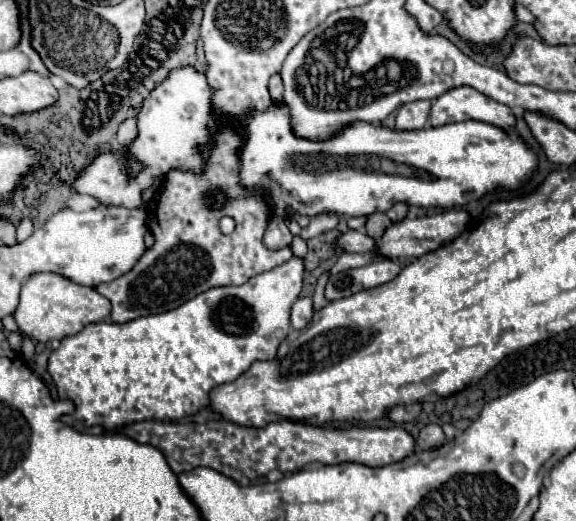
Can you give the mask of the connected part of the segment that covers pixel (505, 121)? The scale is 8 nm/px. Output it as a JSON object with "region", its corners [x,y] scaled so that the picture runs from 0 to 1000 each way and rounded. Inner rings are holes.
{"region":[[[800,165],[773,177],[762,184],[748,203],[748,242],[769,242],[780,234],[804,234],[804,230],[832,230],[859,238],[880,253],[894,242],[894,223],[884,203],[845,188],[842,180]]]}

